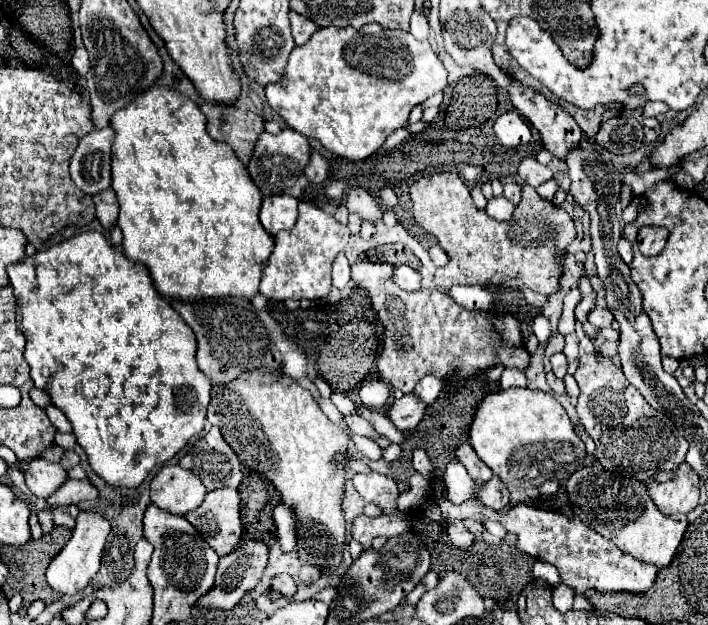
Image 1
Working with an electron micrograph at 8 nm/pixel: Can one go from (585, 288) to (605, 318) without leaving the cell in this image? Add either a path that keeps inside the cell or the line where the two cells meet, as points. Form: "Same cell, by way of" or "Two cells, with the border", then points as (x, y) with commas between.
Two cells, with the border (597, 307), (595, 307), (588, 314), (587, 319), (588, 322), (593, 327), (595, 327), (595, 329), (598, 330), (598, 332)

